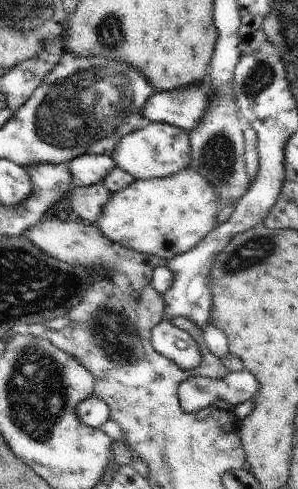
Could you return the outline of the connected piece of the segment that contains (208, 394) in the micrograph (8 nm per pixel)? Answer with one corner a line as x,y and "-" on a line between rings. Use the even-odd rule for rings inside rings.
247,370
230,372
222,378
191,377
178,386
178,399
186,413
209,407
215,400
228,401
233,407
250,400
259,389
258,379

